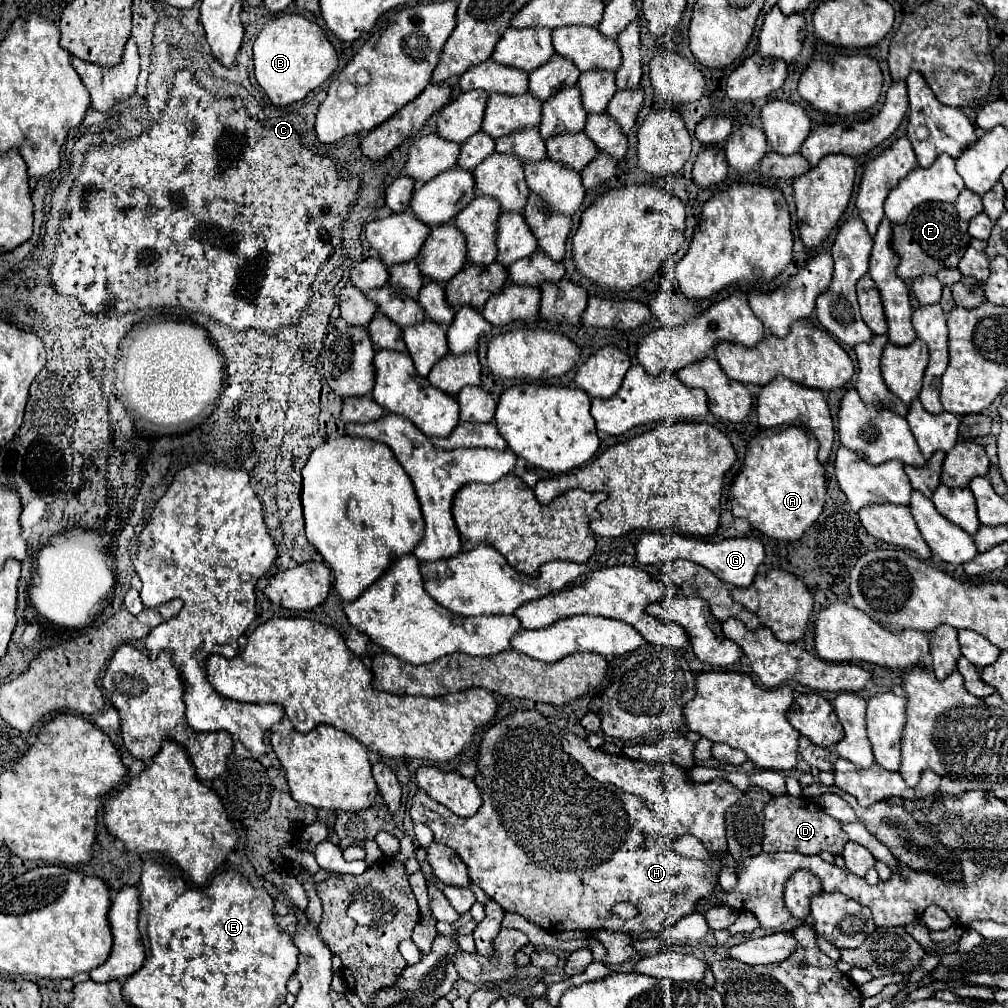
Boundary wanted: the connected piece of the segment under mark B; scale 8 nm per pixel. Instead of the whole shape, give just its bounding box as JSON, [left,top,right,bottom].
[254,14,338,106]

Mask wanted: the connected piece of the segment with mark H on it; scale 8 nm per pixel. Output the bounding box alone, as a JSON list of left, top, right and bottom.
[410,710,744,940]

